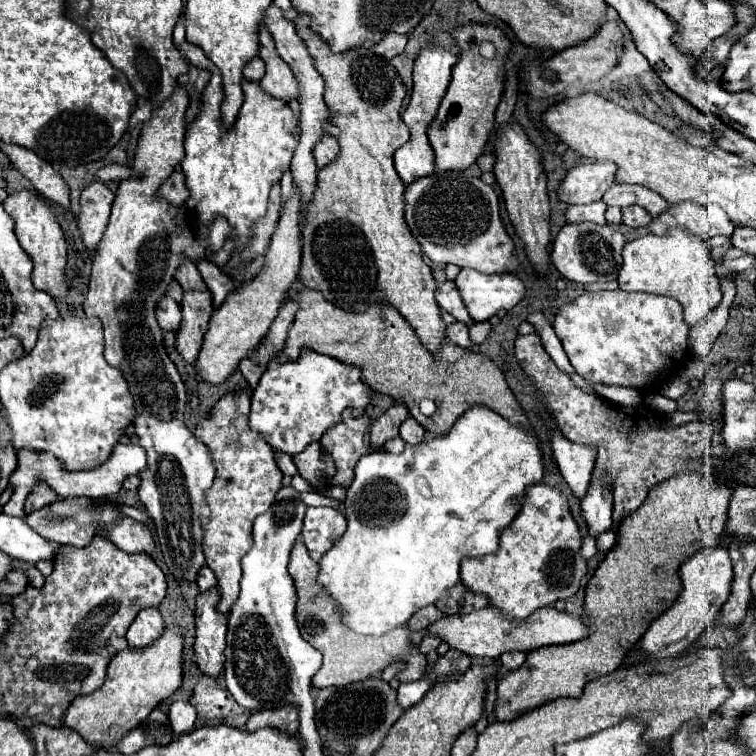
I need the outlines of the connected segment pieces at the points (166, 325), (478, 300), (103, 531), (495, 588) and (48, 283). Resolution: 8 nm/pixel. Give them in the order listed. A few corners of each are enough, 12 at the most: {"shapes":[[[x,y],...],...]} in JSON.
{"shapes":[[[171,297],[157,305],[157,321],[165,331],[181,327],[181,307]],[[461,269],[455,285],[469,315],[489,321],[525,295],[511,273]],[[65,497],[25,517],[49,541],[87,547],[101,535],[155,559],[147,525],[109,499]],[[557,487],[527,489],[461,581],[507,617],[577,593],[583,537]],[[33,191],[11,193],[19,245],[33,261],[33,283],[67,293],[67,245],[51,203]]]}

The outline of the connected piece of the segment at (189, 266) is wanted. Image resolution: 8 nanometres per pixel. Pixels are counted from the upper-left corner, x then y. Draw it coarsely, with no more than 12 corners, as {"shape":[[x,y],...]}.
{"shape":[[185,259],[175,273],[183,289],[203,289],[193,261]]}

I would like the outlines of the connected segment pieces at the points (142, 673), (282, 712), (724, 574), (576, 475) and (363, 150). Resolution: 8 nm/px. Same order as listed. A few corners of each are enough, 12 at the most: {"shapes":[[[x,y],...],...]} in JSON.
{"shapes":[[[183,629],[119,651],[65,713],[113,747],[183,681]],[[291,705],[257,711],[245,731],[277,729],[295,735],[297,709]],[[723,547],[699,549],[679,569],[683,591],[641,639],[675,657],[729,599]],[[553,431],[551,445],[563,479],[583,499],[597,449]],[[365,45],[325,79],[339,155],[305,207],[299,285],[345,311],[391,305],[429,351],[437,283],[393,167],[407,89]]]}

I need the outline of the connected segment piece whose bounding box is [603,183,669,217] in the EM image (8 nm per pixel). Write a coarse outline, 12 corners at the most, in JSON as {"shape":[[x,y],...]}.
{"shape":[[613,183],[607,205],[641,205],[653,217],[669,207],[661,195],[639,185]]}

